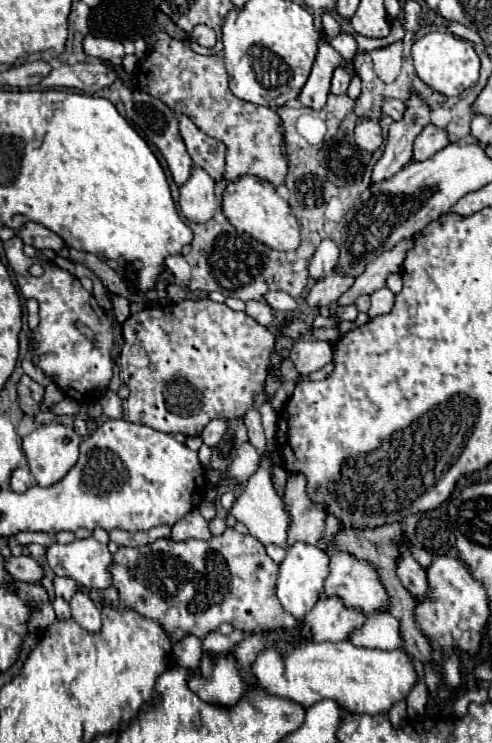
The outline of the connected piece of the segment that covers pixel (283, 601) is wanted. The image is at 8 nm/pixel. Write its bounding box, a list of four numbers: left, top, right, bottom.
[276,543,330,619]

